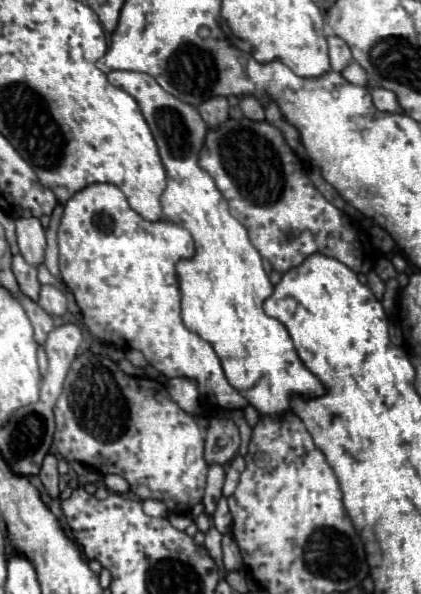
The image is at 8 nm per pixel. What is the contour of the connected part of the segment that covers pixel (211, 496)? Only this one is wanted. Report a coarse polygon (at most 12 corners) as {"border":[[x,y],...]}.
{"border":[[209,466],[205,486],[205,514],[213,514],[221,498],[225,468]]}

